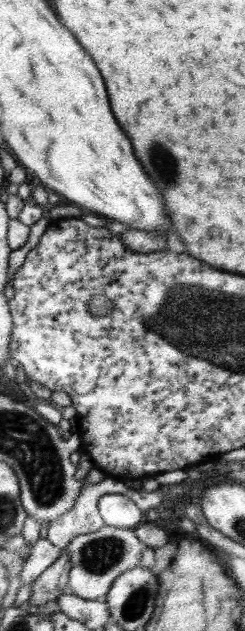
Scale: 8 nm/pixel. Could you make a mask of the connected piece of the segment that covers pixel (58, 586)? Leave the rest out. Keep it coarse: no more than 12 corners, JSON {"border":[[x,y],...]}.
{"border":[[69,555],[57,560],[31,583],[33,609],[55,605],[68,590]]}

